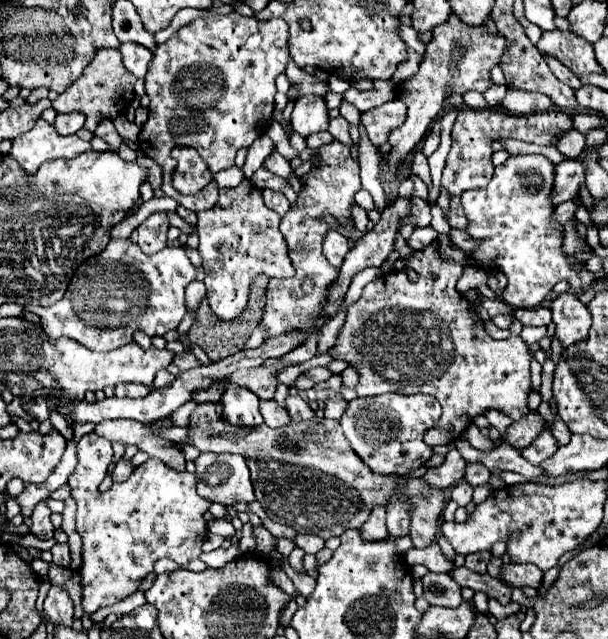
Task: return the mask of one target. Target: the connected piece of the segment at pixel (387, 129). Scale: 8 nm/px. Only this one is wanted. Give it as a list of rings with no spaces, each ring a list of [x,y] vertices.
[[[395,98],[362,113],[362,125],[366,127],[366,133],[372,145],[380,147],[387,142],[388,135],[404,123],[406,116],[406,105],[400,99]]]

